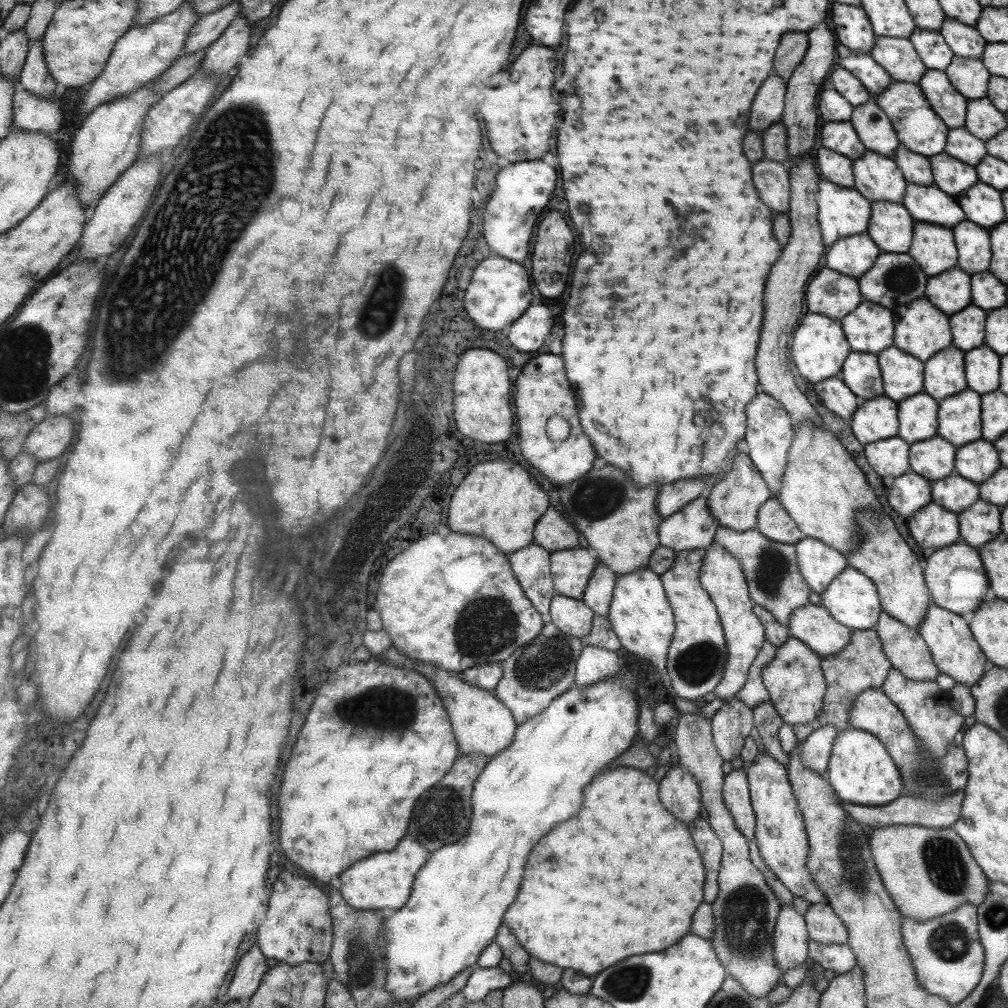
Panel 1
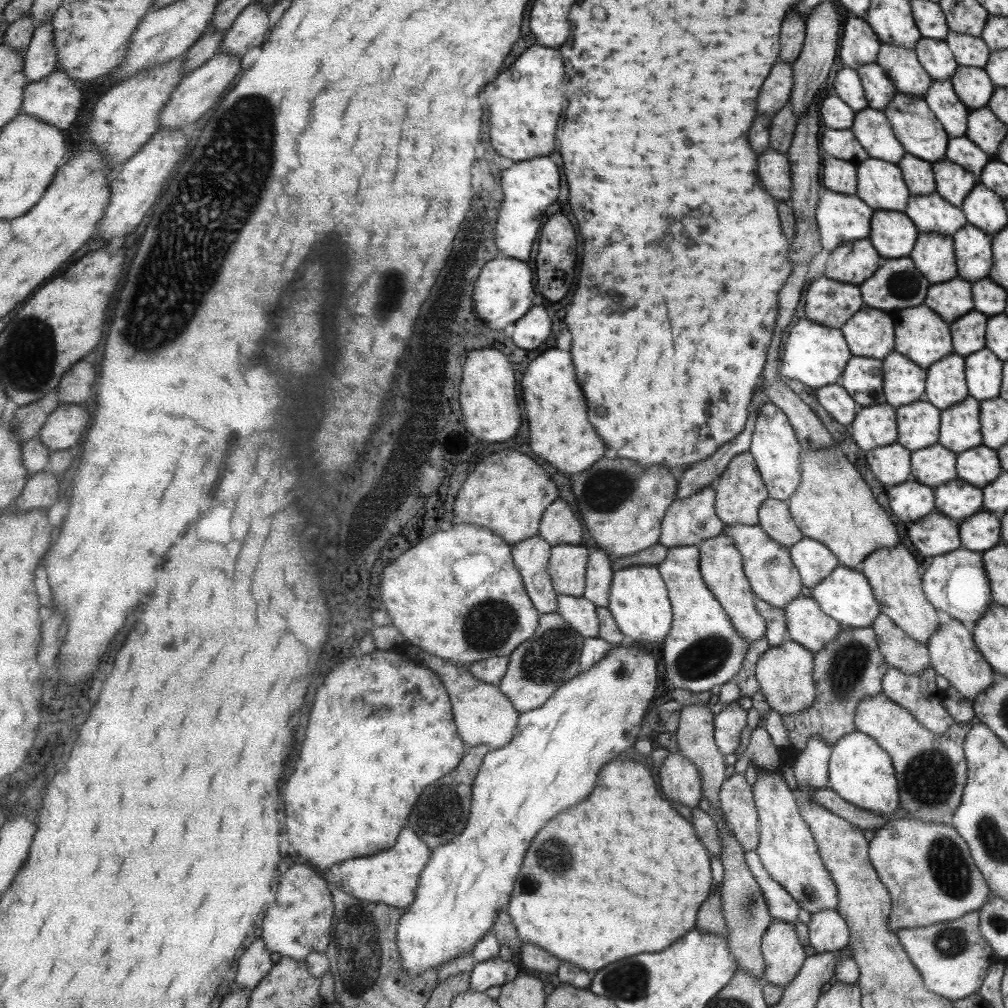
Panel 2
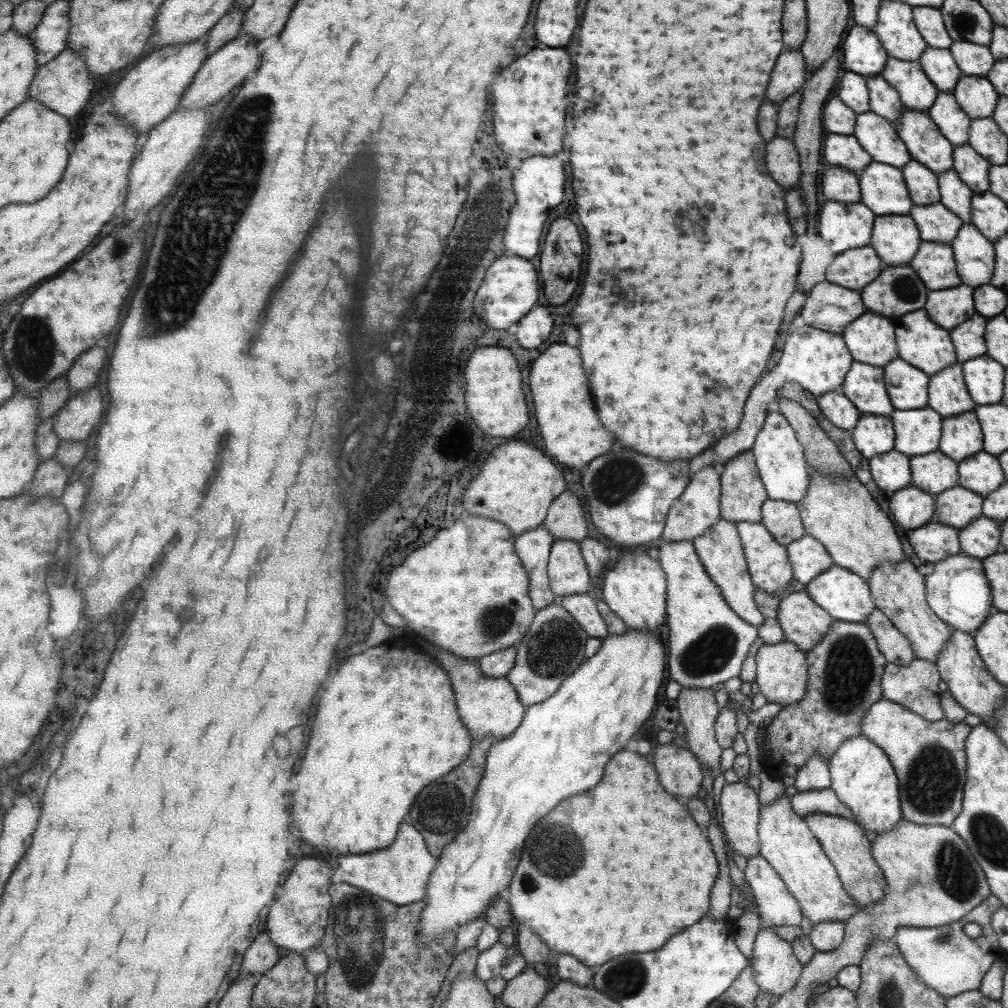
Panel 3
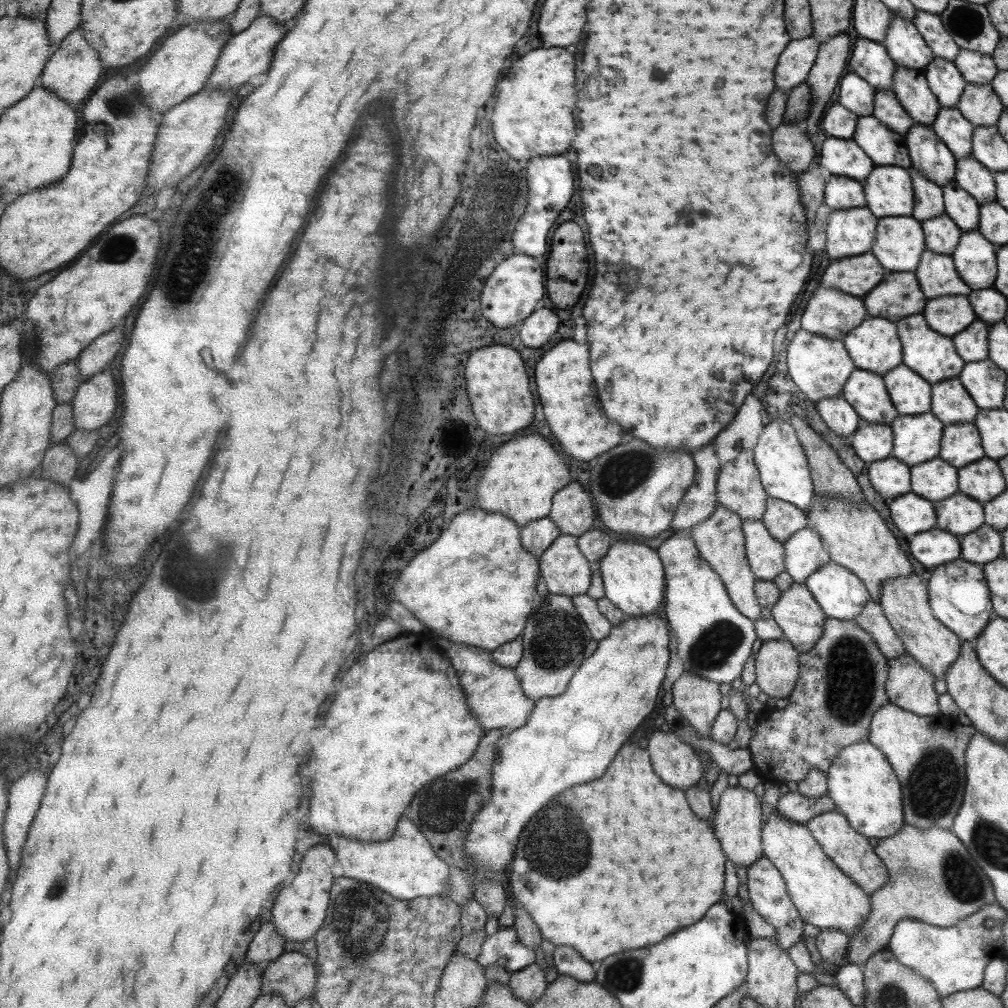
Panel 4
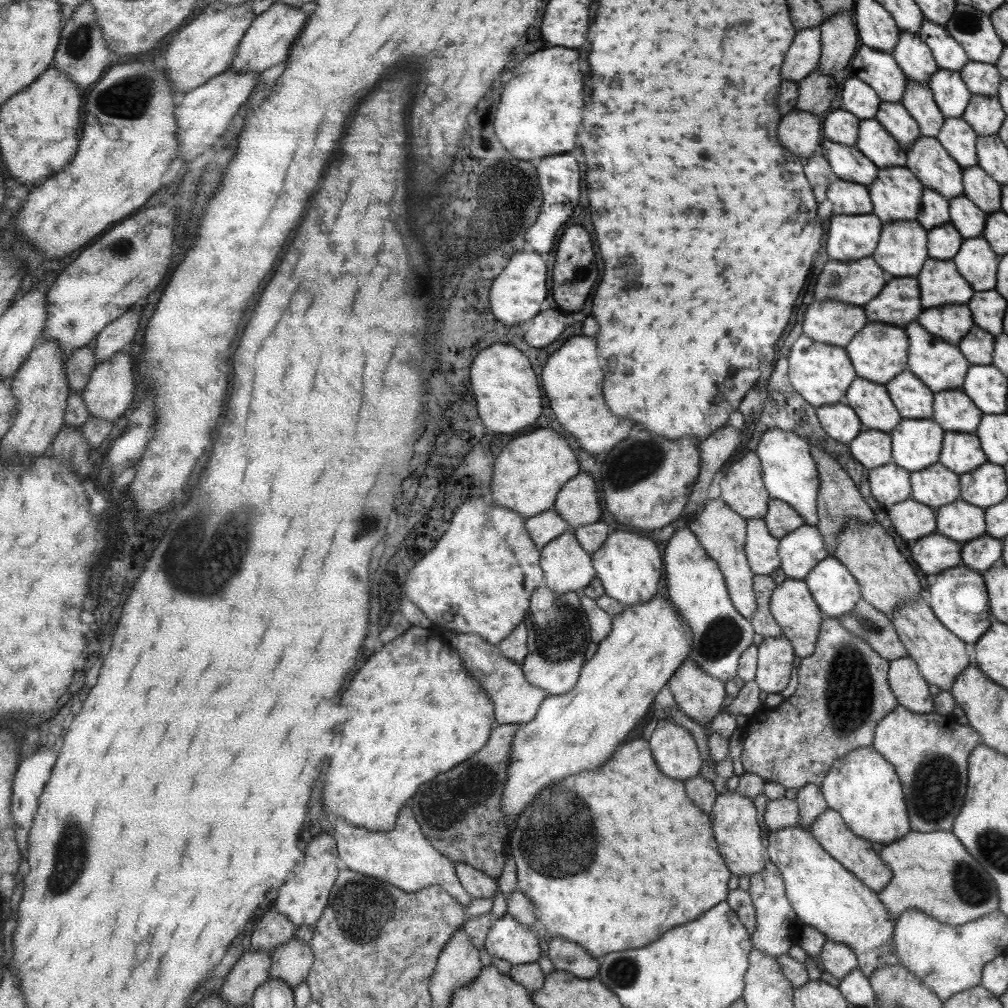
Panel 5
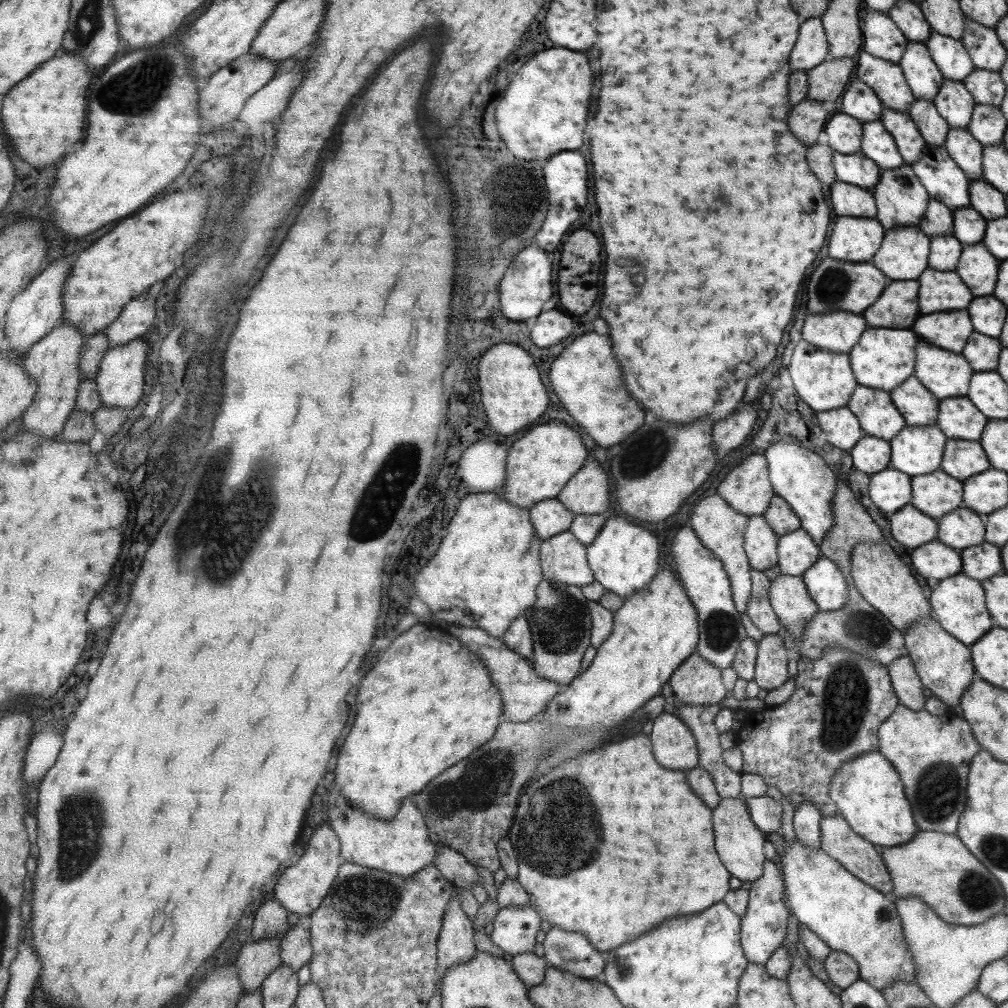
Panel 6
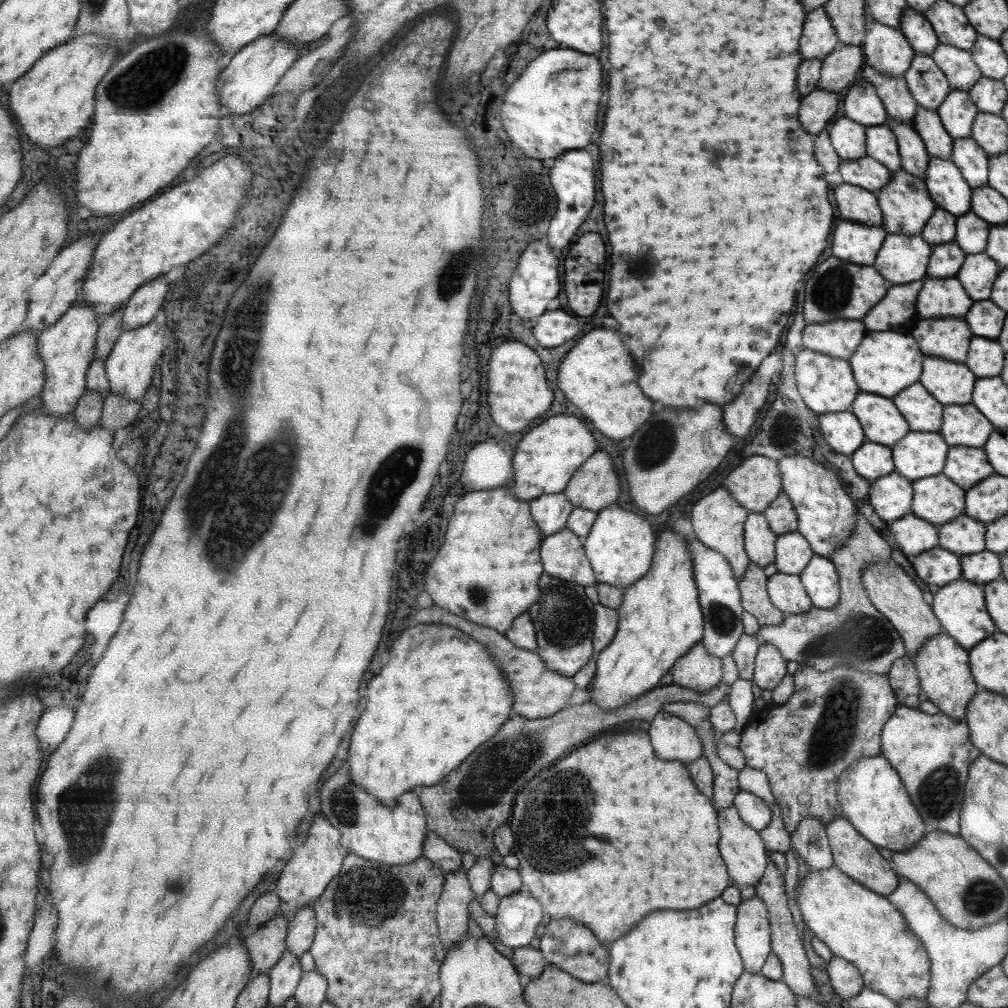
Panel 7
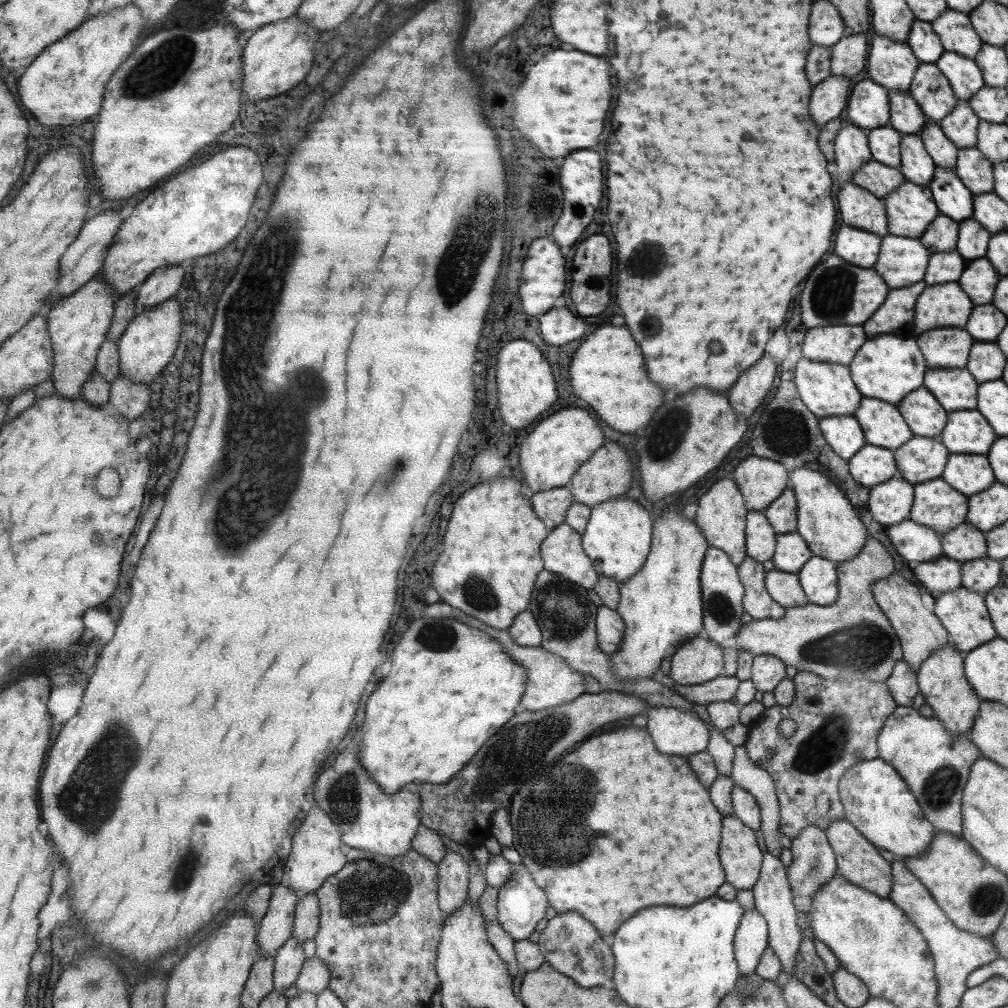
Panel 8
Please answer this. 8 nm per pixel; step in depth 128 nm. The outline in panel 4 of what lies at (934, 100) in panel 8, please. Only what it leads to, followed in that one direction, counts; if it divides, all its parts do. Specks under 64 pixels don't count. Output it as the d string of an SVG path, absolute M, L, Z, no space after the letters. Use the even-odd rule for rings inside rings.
M892 14L894 18L887 30L886 42L883 43L887 54L897 66L925 71L928 64L935 60L934 52L912 21Z

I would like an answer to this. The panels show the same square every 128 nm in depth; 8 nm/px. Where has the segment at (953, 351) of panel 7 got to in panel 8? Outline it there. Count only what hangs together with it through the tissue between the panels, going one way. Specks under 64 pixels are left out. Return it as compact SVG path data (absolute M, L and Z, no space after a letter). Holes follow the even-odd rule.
M940 328L918 335L927 368L963 369L970 360L974 338L965 328Z

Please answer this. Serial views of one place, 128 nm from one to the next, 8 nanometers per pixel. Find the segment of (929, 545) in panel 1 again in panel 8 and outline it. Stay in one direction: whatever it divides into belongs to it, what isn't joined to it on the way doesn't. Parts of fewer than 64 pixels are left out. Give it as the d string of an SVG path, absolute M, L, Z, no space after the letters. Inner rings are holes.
M940 557L934 562L916 565L916 580L922 583L934 598L960 588L960 572L963 567L955 559Z

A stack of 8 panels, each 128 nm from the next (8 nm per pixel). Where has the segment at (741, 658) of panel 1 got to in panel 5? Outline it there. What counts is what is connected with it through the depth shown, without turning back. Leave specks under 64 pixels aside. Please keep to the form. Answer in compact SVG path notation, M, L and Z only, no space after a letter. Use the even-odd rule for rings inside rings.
M720 498L707 500L703 508L688 522L688 529L694 532L707 550L707 554L722 568L723 576L727 581L731 601L736 610L744 618L752 618L756 612L757 602L754 589L754 576L756 575L749 566L745 551L747 536L747 520L738 512L731 510Z

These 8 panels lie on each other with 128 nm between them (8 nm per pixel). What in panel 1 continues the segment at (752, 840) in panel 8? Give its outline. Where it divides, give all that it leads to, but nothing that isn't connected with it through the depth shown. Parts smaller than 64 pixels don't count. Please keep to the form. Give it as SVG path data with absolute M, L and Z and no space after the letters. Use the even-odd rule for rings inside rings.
M742 769L728 773L727 781L724 782L726 805L735 817L736 826L743 831L748 841L756 838L756 815L752 812L750 795L748 780Z

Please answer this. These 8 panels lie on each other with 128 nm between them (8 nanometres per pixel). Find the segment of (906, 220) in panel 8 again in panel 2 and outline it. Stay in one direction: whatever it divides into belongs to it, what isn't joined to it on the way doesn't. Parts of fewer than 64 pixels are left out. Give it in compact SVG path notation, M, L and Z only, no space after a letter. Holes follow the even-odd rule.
M869 157L858 165L858 195L872 210L906 212L911 189L896 163Z

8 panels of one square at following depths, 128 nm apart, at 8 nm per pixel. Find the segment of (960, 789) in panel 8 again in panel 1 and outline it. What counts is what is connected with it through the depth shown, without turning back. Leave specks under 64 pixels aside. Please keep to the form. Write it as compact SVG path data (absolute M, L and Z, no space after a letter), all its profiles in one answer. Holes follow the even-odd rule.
M866 689L856 698L855 706L851 710L850 727L858 730L868 731L876 735L886 744L891 757L895 759L896 767L903 779L903 788L906 786L908 792L916 799L932 799L934 801L960 789L967 788L970 780L970 772L967 771L970 760L963 746L957 746L952 742L947 746L946 756L932 758L924 752L920 746L920 738L915 734L907 716L892 702L891 699L880 689Z

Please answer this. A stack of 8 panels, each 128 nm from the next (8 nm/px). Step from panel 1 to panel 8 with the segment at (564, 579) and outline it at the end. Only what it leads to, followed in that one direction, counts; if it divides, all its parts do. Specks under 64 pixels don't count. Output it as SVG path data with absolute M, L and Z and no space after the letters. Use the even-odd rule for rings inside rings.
M565 522L551 530L542 544L546 569L585 589L595 588L600 574L583 549L582 535Z

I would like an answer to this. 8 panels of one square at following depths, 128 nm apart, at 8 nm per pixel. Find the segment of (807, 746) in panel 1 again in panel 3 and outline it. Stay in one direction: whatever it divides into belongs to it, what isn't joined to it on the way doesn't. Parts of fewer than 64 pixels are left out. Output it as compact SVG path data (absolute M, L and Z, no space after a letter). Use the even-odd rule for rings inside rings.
M816 753L816 756L812 756L803 769L796 773L792 791L798 792L825 788L831 788L829 760Z

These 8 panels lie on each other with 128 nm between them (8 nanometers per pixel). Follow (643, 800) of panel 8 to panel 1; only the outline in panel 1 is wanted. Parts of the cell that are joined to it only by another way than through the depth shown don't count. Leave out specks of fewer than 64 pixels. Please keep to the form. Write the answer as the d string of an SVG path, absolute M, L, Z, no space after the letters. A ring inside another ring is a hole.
M614 767L604 770L604 774L600 774L600 778L592 782L592 786L588 786L588 798L584 798L584 810L580 810L576 818L562 822L560 826L556 826L556 830L552 830L552 834L546 834L536 842L536 850L532 850L532 858L528 858L528 874L524 874L524 890L520 890L520 898L516 898L514 904L504 914L503 925L514 932L514 936L520 940L520 944L526 948L531 958L560 968L574 968L580 970L582 974L598 974L604 968L628 956L660 952L680 942L680 938L690 932L692 914L704 900L704 876L706 870L702 866L702 858L694 846L694 840L688 832L688 826L678 822L670 812L666 812L666 808L658 800L658 782L654 782L646 772L640 772L640 769Z

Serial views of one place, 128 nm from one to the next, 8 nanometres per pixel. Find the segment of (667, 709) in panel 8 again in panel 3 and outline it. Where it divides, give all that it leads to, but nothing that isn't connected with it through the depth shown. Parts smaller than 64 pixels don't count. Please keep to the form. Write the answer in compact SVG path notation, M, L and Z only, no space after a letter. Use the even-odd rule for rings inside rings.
M658 744L652 750L656 770L660 770L660 782L672 790L676 796L690 798L698 794L702 784L702 768L696 755L688 749L678 748L678 744Z

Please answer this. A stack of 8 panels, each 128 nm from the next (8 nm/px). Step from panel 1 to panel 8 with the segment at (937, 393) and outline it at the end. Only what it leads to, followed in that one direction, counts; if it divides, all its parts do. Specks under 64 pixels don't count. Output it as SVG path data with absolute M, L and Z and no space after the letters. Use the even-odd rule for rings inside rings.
M976 408L951 412L940 439L950 453L987 455L998 435Z

